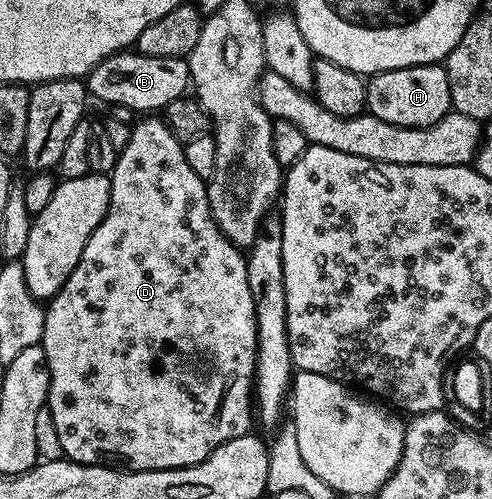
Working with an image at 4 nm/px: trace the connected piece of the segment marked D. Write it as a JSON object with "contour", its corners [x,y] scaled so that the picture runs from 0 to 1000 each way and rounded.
{"contour":[[[319,232],[289,236],[295,238],[270,253],[258,297],[240,307],[238,327],[222,359],[222,415],[201,457],[185,465],[177,497],[169,497],[169,513],[161,529],[152,529],[152,545],[136,553],[128,577],[120,577],[114,593],[98,599],[79,699],[91,709],[91,727],[100,739],[96,820],[112,850],[130,916],[144,926],[187,934],[234,934],[258,942],[354,942],[404,930],[441,894],[516,860],[522,643],[510,577],[502,577],[500,511],[484,493],[470,489],[470,481],[461,481],[461,473],[453,473],[453,465],[437,449],[417,383],[419,359],[396,353],[388,329],[380,329],[368,279],[358,277],[337,242]]]}

